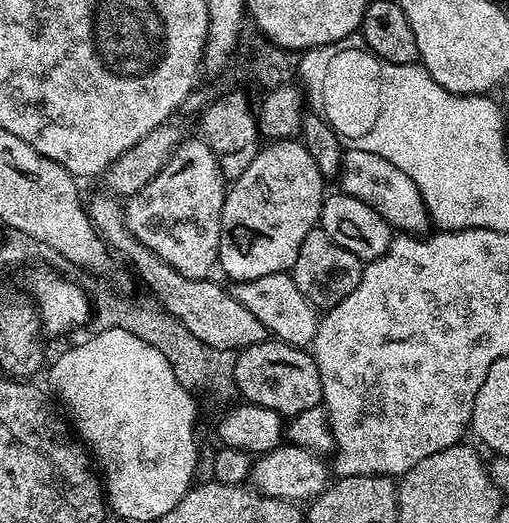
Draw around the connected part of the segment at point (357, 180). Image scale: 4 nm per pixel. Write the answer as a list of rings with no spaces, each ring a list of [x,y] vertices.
[[[353,146],[341,157],[340,191],[347,196],[359,198],[359,202],[367,202],[389,223],[390,228],[401,234],[425,234],[430,231],[431,221],[425,199],[419,194],[415,182],[399,170],[399,166],[391,166],[387,158],[379,158],[379,154],[371,154],[367,150]]]

